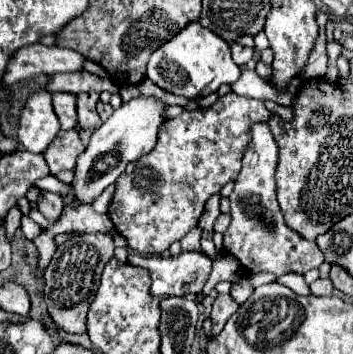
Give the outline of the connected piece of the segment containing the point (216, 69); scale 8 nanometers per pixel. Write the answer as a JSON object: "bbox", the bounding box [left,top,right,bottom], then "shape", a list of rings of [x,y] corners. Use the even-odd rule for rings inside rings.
{"bbox":[147,22,241,100],"shape":[[[199,22],[187,24],[179,34],[175,34],[167,44],[155,50],[147,64],[147,78],[157,84],[159,88],[183,96],[189,100],[209,96],[219,90],[223,84],[233,84],[241,74],[241,68],[233,62],[229,44],[213,34],[211,30],[203,28]]]}

